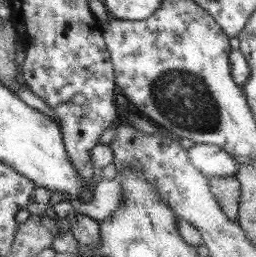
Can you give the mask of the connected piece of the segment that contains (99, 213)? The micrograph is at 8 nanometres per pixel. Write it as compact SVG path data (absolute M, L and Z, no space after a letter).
M119 177L112 180L104 178L96 184L91 201L76 204L74 211L79 216L89 216L101 224L121 207L121 203L123 203L123 186L119 182Z

